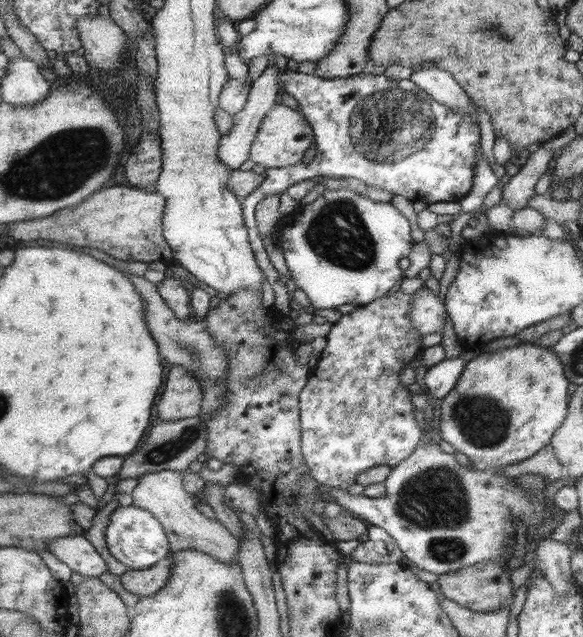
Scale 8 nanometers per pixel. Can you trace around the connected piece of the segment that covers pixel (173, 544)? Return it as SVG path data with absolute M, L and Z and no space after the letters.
M163 470L143 475L137 480L137 486L131 493L131 505L143 508L160 520L171 551L197 551L223 564L236 561L239 541L216 518L210 519L197 512L196 497L184 491L184 473Z

